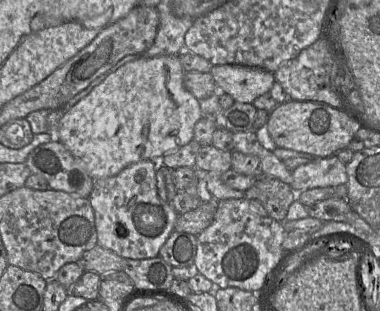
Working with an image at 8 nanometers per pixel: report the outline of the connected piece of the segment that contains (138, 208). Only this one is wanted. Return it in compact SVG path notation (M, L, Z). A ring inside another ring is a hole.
M141 160L128 165L118 174L94 180L89 196L94 211L97 245L110 249L126 259L147 259L158 256L170 234L178 213L162 201L157 192L157 162ZM118 225L126 227L126 236L116 236Z

